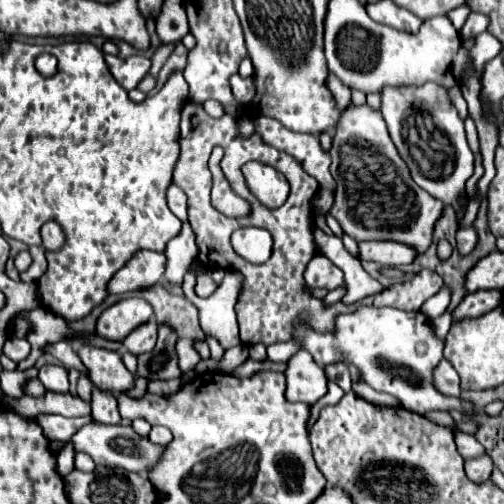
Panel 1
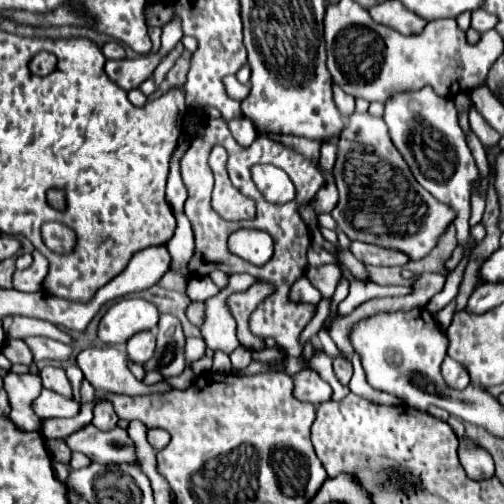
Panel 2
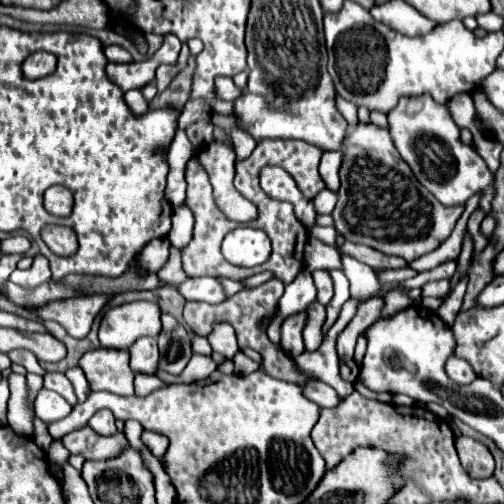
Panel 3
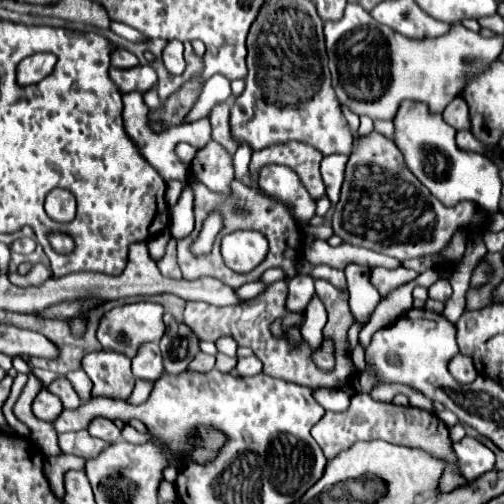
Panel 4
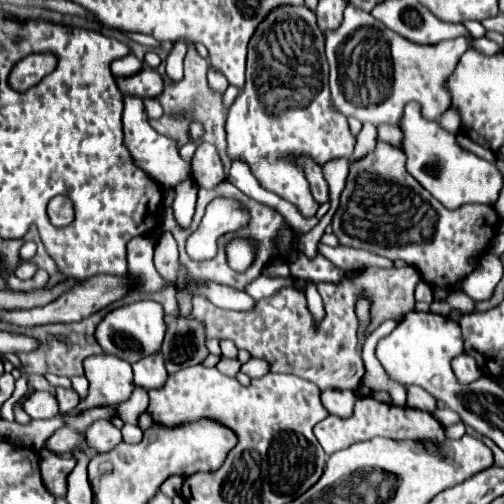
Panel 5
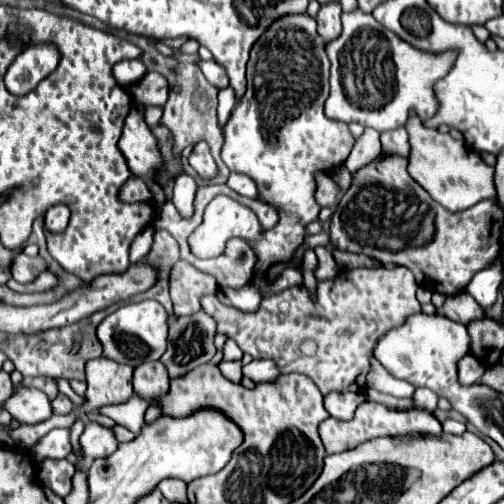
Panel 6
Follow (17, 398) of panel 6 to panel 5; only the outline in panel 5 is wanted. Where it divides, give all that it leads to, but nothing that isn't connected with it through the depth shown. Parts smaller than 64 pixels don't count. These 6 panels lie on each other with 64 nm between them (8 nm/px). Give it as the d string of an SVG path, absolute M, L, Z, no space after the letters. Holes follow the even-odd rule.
M32 392L24 402L22 410L32 418L32 420L46 420L54 418L58 414L56 408L56 398L50 392Z

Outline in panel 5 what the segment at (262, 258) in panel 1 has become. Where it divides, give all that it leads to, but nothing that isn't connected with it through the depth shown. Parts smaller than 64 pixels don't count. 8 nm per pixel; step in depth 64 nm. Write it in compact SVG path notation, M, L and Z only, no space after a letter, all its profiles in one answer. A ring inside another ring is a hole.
M232 240L226 246L228 252L228 264L232 264L232 268L236 268L238 272L244 272L244 268L248 268L248 264L252 262L252 254L254 254L254 246L248 240Z

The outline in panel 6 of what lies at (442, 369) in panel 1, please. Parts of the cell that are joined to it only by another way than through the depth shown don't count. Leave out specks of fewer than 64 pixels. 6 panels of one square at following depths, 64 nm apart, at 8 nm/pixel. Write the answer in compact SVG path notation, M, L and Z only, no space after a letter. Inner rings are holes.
M472 354L464 356L464 358L458 362L458 378L460 378L460 384L464 384L464 386L476 384L476 382L482 378L484 370L486 370L486 368L484 368Z

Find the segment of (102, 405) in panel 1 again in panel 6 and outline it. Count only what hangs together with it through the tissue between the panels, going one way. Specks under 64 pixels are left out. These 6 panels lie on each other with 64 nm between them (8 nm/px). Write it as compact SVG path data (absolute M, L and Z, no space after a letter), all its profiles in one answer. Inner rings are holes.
M88 422L84 434L80 436L80 454L84 460L108 458L118 448L118 442L110 428L96 422Z

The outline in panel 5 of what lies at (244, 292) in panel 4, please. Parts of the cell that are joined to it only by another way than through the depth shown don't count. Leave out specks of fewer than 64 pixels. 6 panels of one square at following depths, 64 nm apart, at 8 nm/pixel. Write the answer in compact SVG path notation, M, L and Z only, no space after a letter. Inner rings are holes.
M260 276L256 278L252 284L248 284L246 292L254 298L254 300L262 300L262 298L268 298L272 294L278 292L278 288L282 290L284 287L292 286L294 278L290 276L289 278L268 278L268 276Z

